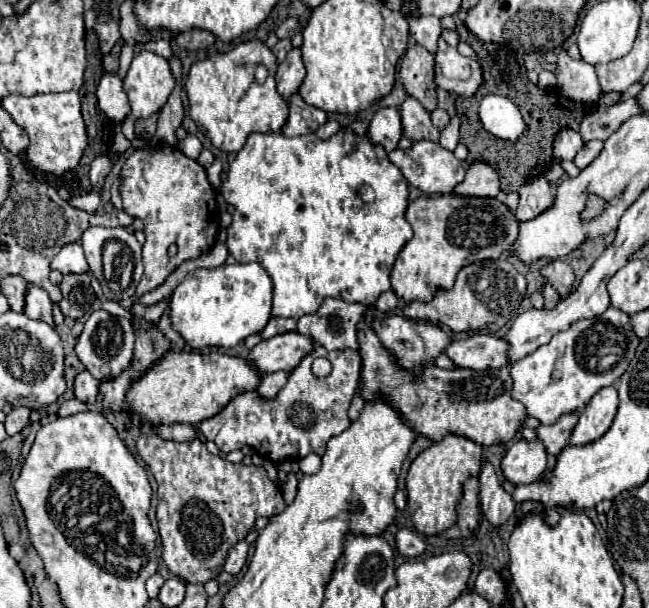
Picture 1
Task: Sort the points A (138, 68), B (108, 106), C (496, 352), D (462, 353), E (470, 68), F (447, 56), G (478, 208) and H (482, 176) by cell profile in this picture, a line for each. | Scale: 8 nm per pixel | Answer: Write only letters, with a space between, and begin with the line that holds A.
A
B
C D
E F
G
H

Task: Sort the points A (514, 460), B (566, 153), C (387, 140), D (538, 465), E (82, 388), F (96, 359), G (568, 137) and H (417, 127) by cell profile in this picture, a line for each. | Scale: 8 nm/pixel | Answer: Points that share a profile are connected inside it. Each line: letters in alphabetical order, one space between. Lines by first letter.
A D
B G
C
E
F
H

